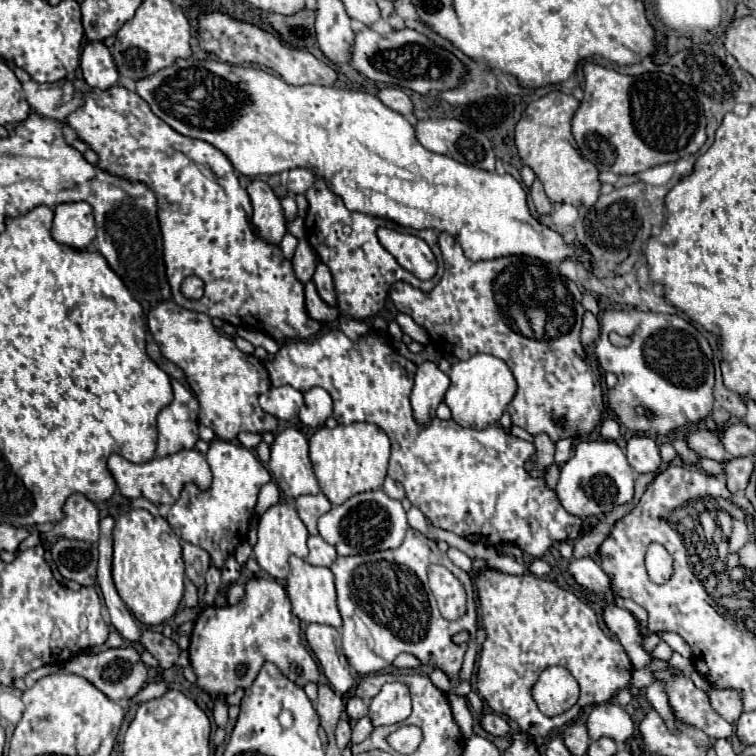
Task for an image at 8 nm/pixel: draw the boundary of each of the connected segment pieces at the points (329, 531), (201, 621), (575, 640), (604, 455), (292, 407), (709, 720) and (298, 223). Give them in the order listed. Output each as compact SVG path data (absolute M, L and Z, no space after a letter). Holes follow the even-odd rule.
M371 490L351 496L341 506L333 506L327 514L323 514L317 526L323 540L331 542L339 556L371 554L377 550L397 548L401 546L405 530L409 528L401 502L391 500L383 490Z
M273 578L247 580L245 596L235 606L203 608L191 632L189 656L197 684L213 696L225 696L237 688L251 686L265 662L277 664L299 686L319 680L319 666L302 644L300 620L291 614L283 584ZM239 666L247 666L247 672L239 674ZM293 666L299 666L301 672L295 672Z
M493 568L479 570L473 584L477 588L483 626L487 632L481 648L477 690L495 714L517 722L523 732L531 736L547 736L553 728L571 722L581 708L605 704L615 698L619 690L631 684L633 668L623 646L601 630L597 614L585 600L579 600L575 594L563 590L551 580L533 574L513 576ZM553 664L565 666L581 688L577 706L559 718L541 714L531 698L535 678L541 670Z
M579 440L573 458L561 468L559 484L555 488L563 508L577 516L599 516L613 506L631 502L635 472L629 466L625 452L611 440Z
M291 386L269 388L265 394L259 396L259 404L263 412L277 416L279 420L289 420L303 406L303 394Z
M667 666L665 670L653 672L655 680L663 682L663 692L679 718L679 722L703 730L713 740L729 740L733 736L733 724L723 720L711 706L705 690L697 688L689 676L681 670Z
M293 218L293 220L287 220L287 232L293 234L295 238L305 238L305 224L303 224L303 218Z

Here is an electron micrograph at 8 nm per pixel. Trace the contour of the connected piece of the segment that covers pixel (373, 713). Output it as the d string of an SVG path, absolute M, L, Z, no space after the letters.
M401 682L385 684L369 704L369 718L373 726L399 724L411 714L411 698L407 686Z

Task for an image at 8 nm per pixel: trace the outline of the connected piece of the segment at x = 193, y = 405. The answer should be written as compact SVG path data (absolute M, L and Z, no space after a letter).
M177 380L173 384L173 402L165 406L157 416L157 456L175 454L179 450L193 448L199 440L197 434L197 416L199 416L199 402L185 386Z

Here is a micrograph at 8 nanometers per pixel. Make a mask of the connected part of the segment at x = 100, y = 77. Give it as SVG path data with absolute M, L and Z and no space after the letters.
M101 40L85 42L81 52L81 70L85 82L91 88L99 88L99 90L107 90L115 86L119 78L111 50Z

